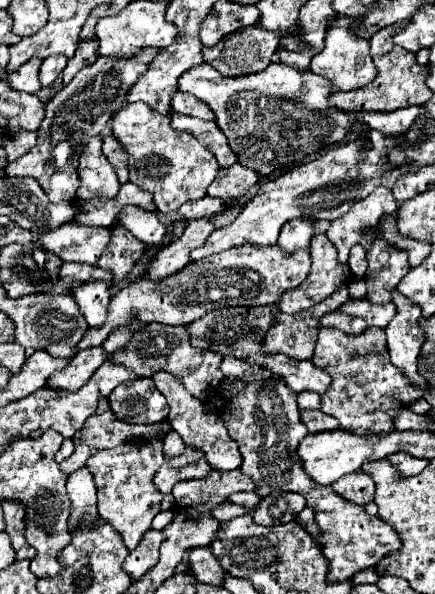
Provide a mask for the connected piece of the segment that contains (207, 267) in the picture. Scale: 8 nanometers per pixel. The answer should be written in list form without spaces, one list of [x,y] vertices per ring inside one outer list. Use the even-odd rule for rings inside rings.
[[[245,243],[235,249],[217,253],[205,261],[189,263],[159,283],[153,283],[149,277],[141,275],[111,297],[105,325],[101,325],[101,329],[87,329],[77,351],[101,345],[101,341],[105,341],[113,329],[131,325],[133,319],[141,323],[159,321],[165,325],[189,325],[219,307],[255,307],[277,303],[283,291],[299,287],[305,281],[309,267],[309,249],[297,249],[291,255],[285,255],[277,245]]]

